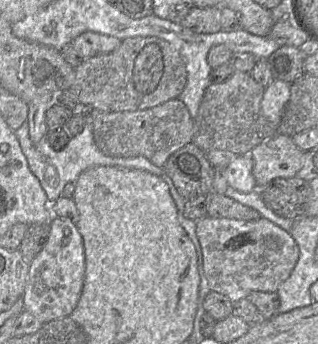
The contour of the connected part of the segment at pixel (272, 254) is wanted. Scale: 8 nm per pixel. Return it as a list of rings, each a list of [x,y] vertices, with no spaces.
[[[208,215],[196,222],[196,235],[202,252],[202,268],[211,291],[220,293],[233,303],[245,299],[252,292],[277,292],[280,284],[292,273],[299,248],[294,238],[284,229],[261,217],[246,221],[211,218]]]

